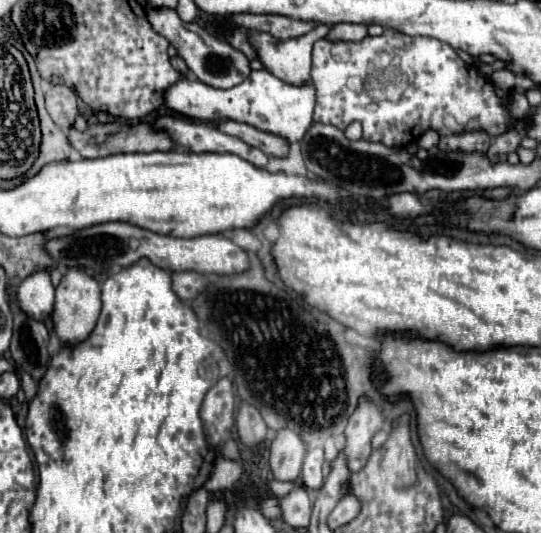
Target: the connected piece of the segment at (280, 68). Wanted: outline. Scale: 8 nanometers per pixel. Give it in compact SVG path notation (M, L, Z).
M318 24L314 34L294 40L278 40L266 32L248 30L248 42L256 50L258 60L284 82L306 84L310 80L310 54L312 44L328 34L328 26Z

